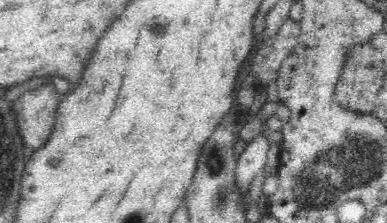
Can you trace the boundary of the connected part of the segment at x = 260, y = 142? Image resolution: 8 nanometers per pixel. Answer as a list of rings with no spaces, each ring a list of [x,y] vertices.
[[[262,133],[246,143],[243,152],[237,157],[236,187],[242,196],[246,196],[250,189],[250,183],[256,174],[265,168],[270,141]]]

